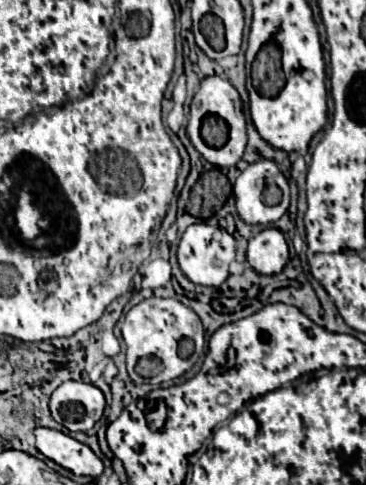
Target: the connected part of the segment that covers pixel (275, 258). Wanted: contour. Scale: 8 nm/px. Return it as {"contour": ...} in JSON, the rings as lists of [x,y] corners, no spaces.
{"contour":[[[266,228],[248,242],[248,264],[264,276],[280,274],[288,262],[288,244],[280,230]]]}

